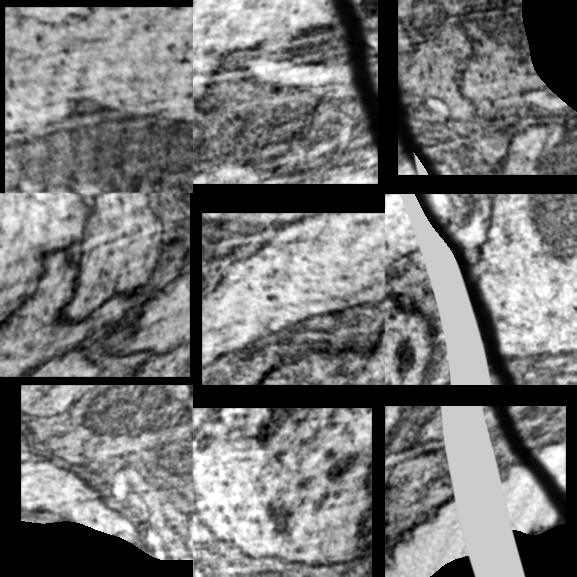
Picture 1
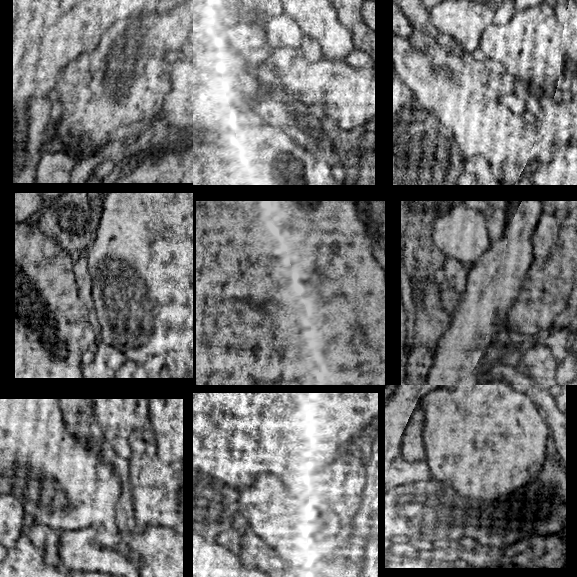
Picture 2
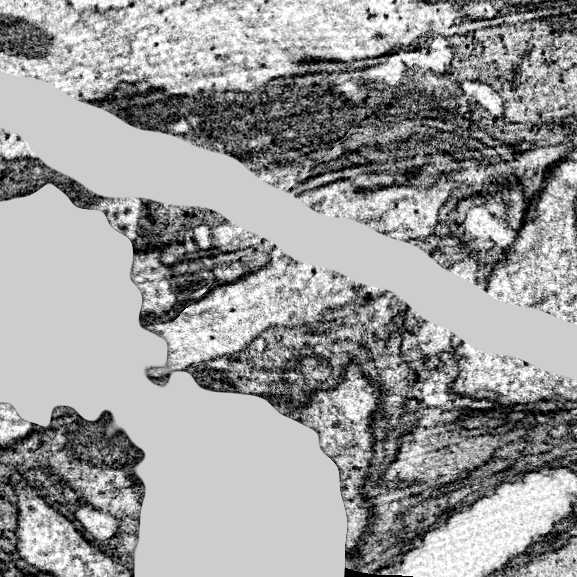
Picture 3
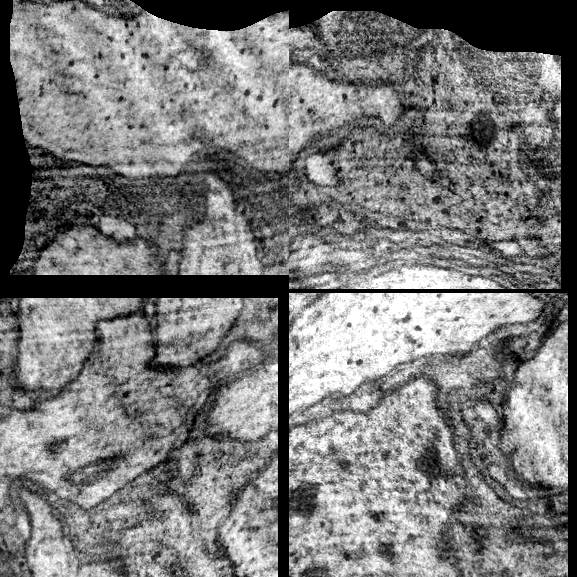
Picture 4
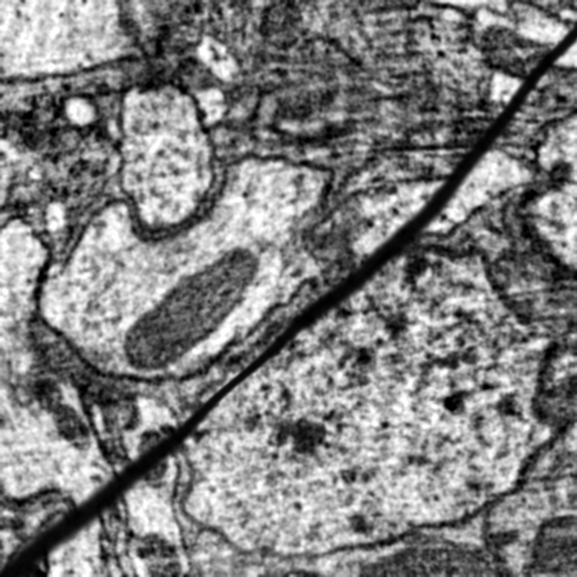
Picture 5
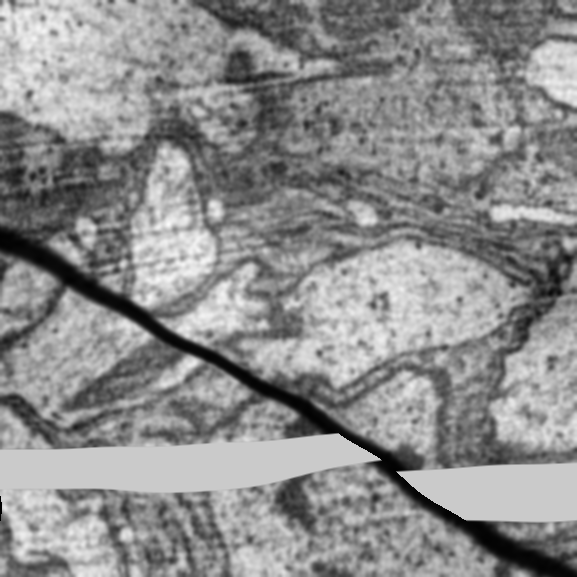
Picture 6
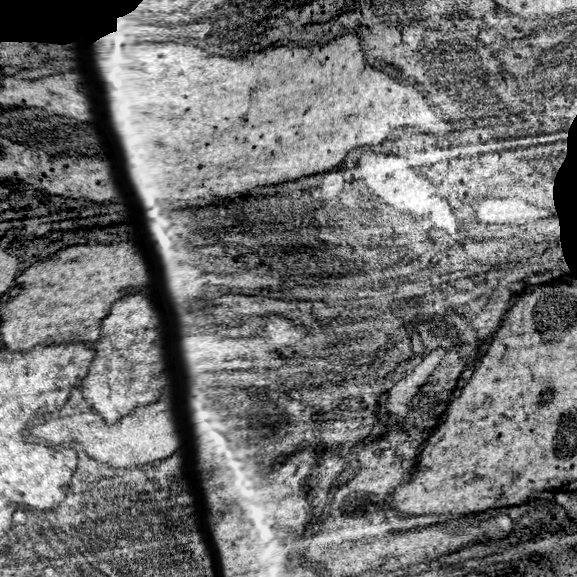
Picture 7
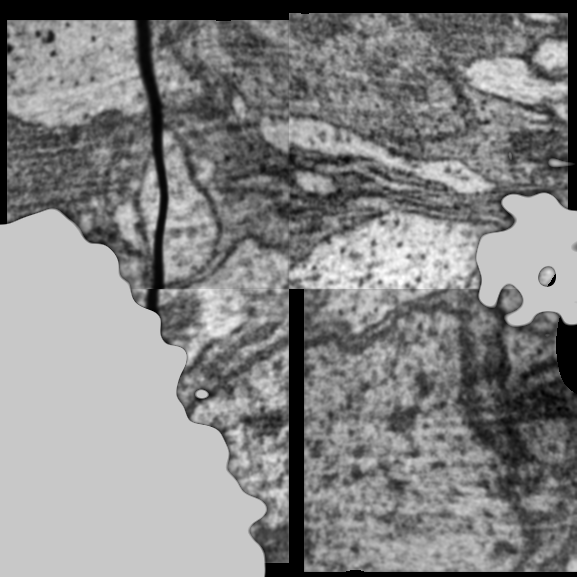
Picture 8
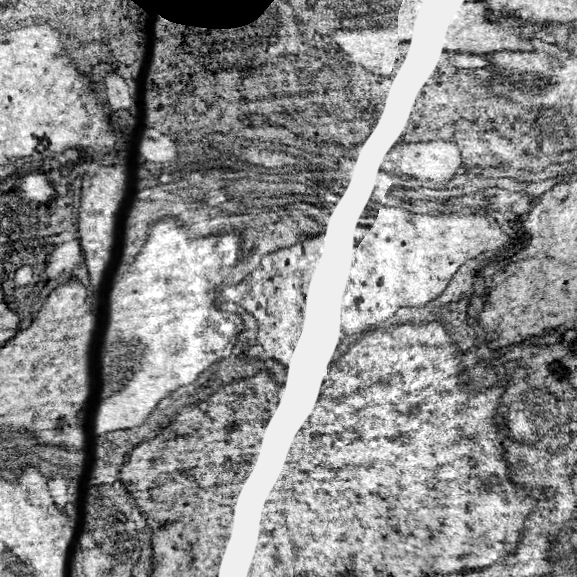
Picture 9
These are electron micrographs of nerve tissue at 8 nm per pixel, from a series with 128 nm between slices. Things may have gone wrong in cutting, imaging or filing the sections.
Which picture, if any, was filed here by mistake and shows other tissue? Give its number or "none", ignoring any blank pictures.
2

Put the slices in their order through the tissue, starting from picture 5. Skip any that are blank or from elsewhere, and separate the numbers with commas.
5, 9, 8, 6, 4, 1, 3, 7

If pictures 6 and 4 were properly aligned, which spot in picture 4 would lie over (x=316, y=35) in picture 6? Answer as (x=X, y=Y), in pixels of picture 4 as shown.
(x=321, y=63)

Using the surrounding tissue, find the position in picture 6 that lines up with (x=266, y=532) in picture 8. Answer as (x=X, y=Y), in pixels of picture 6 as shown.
(x=305, y=575)

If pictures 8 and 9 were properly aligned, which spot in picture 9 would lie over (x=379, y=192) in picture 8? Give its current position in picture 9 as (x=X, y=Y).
(x=315, y=209)

